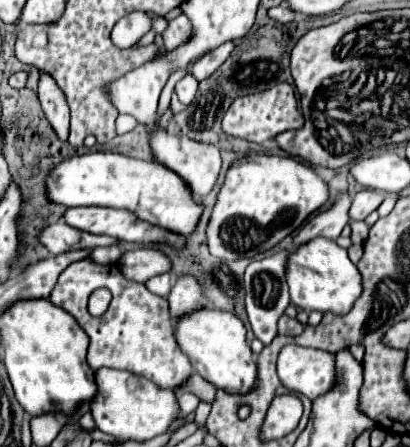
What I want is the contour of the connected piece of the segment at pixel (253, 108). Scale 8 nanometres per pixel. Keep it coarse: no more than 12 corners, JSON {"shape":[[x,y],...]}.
{"shape":[[290,83],[238,97],[224,133],[264,143],[304,119]]}

